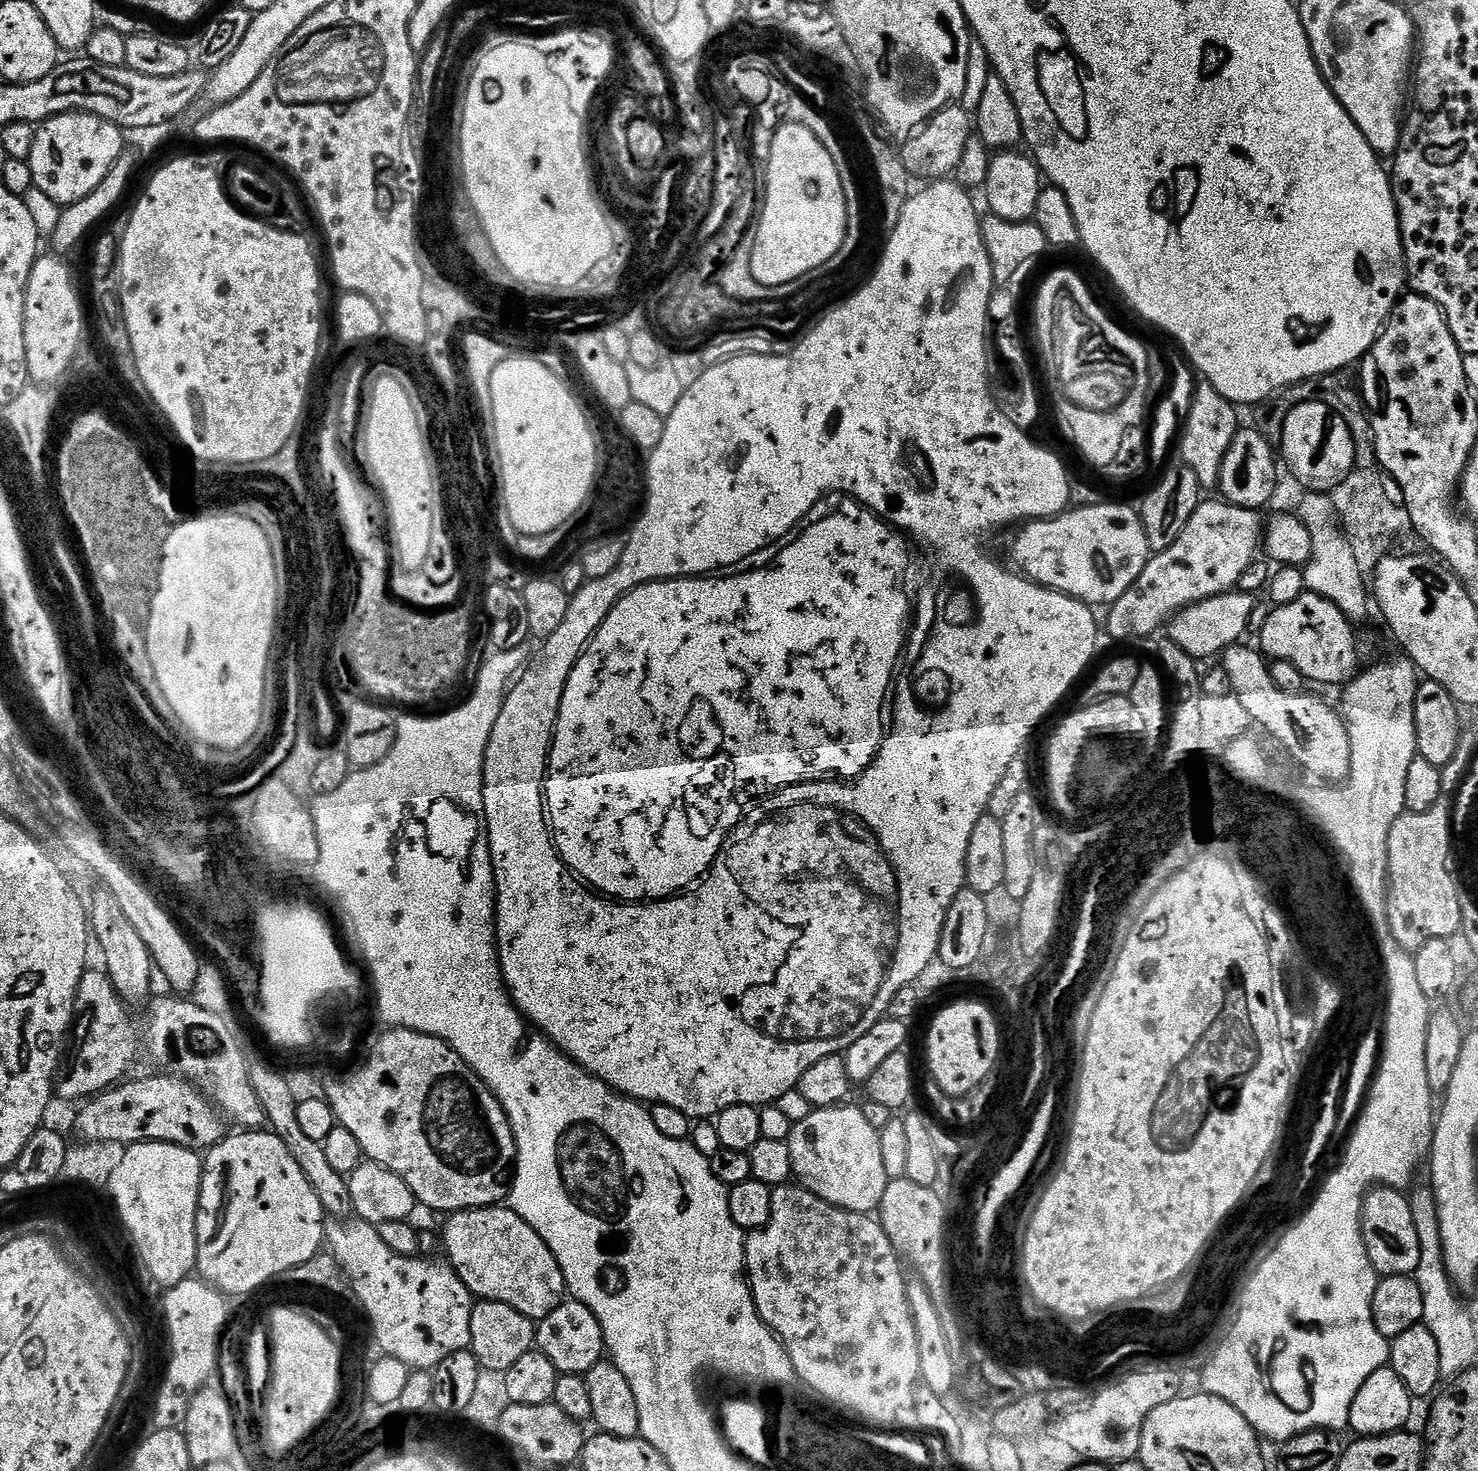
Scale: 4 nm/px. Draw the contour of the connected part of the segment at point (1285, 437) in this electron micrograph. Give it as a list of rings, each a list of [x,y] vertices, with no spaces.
[[[1312,400],[1290,410],[1279,447],[1284,448],[1283,463],[1285,460],[1289,470],[1305,484],[1305,489],[1313,492],[1331,493],[1356,468],[1355,440],[1346,422],[1318,401]]]

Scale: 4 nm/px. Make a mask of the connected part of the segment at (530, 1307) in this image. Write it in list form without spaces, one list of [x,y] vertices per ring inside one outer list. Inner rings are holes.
[[[511,1207],[471,1208],[465,1212],[453,1212],[447,1220],[448,1225],[444,1228],[444,1248],[448,1251],[447,1263],[451,1264],[460,1281],[472,1291],[473,1297],[514,1306],[518,1314],[534,1322],[546,1319],[558,1305],[564,1303],[566,1299],[564,1275],[554,1254],[548,1249],[544,1239],[517,1212],[513,1212]]]

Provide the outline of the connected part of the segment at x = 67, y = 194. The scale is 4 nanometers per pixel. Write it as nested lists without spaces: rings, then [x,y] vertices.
[[[66,112],[61,116],[52,116],[36,128],[34,138],[34,150],[27,160],[32,171],[32,182],[35,191],[42,195],[49,196],[59,206],[76,204],[100,185],[110,174],[114,162],[118,162],[120,156],[125,155],[124,148],[125,133],[114,122],[106,118],[98,118],[89,112]]]

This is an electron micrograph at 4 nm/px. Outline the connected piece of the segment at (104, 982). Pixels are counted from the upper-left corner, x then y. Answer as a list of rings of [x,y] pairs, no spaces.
[[[85,971],[76,991],[76,1006],[78,1015],[70,1032],[70,1047],[54,1081],[54,1092],[59,1099],[84,1102],[129,1075],[128,1067],[136,1060],[136,1028],[128,1013],[129,1005],[120,999],[112,979],[103,971]]]

